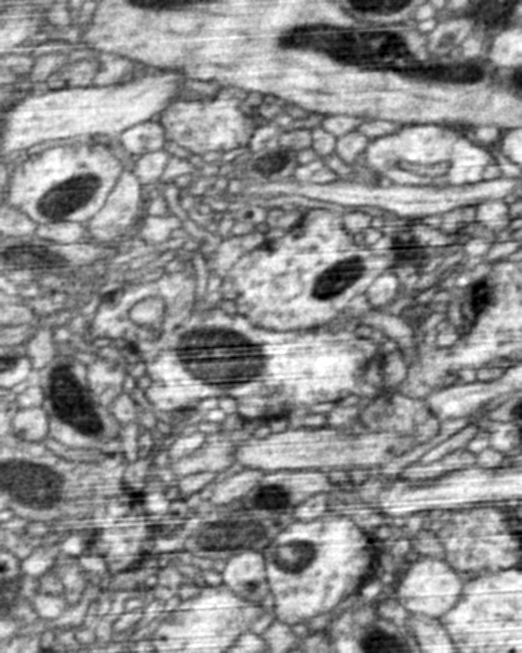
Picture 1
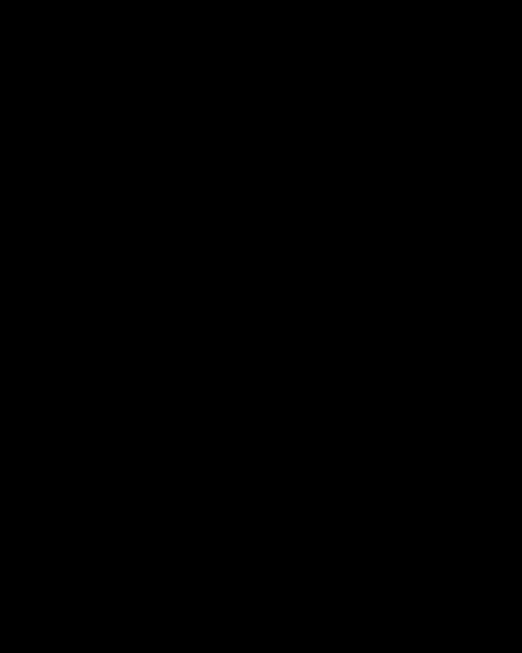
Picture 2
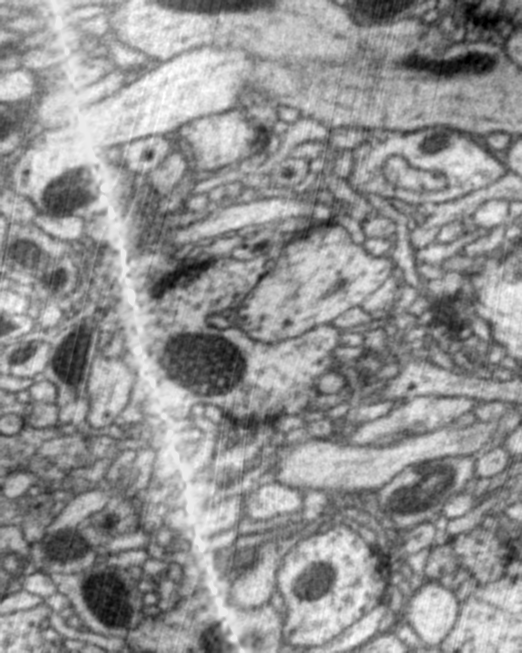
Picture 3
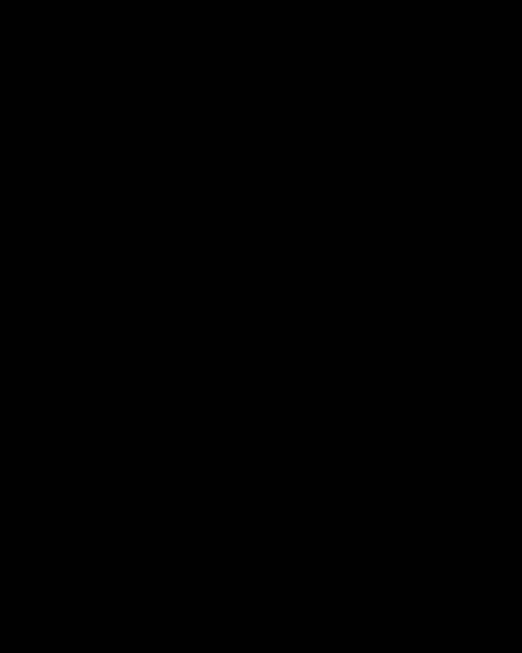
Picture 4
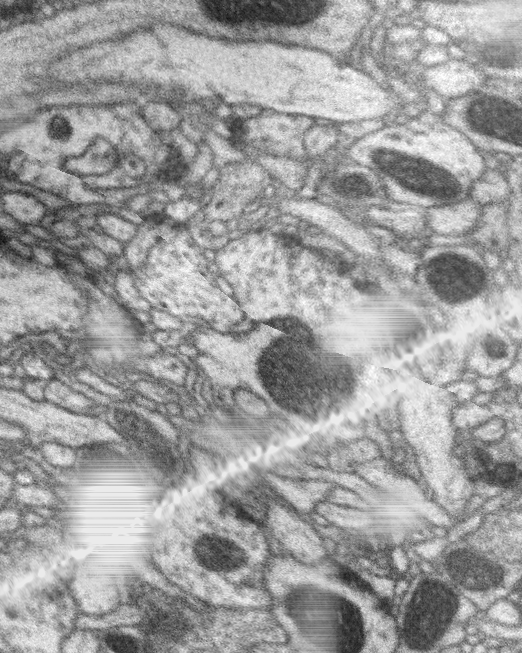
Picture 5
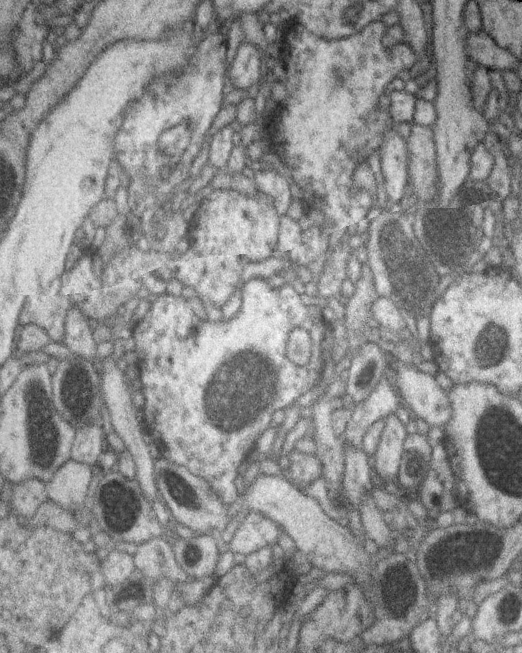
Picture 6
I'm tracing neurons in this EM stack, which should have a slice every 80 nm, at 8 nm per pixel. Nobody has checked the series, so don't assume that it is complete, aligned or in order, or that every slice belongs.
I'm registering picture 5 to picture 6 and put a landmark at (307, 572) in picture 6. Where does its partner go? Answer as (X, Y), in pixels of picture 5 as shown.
(483, 480)

